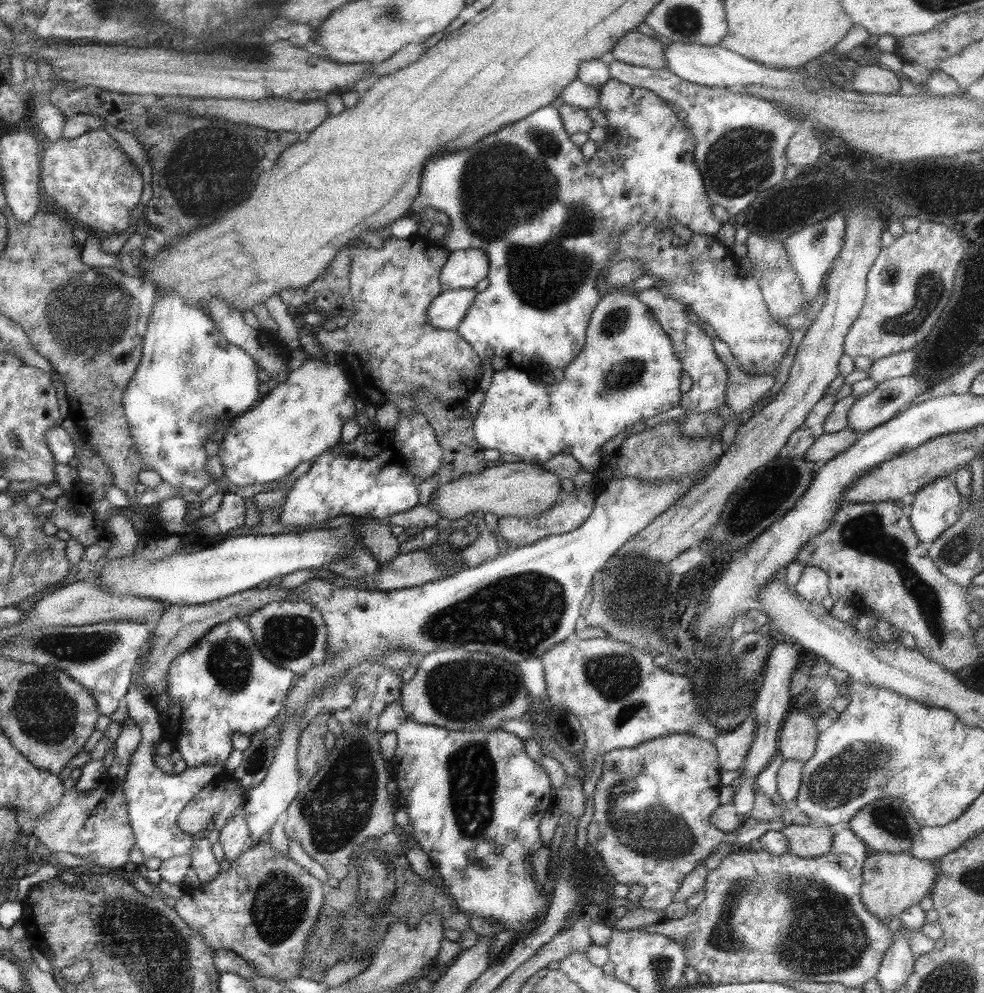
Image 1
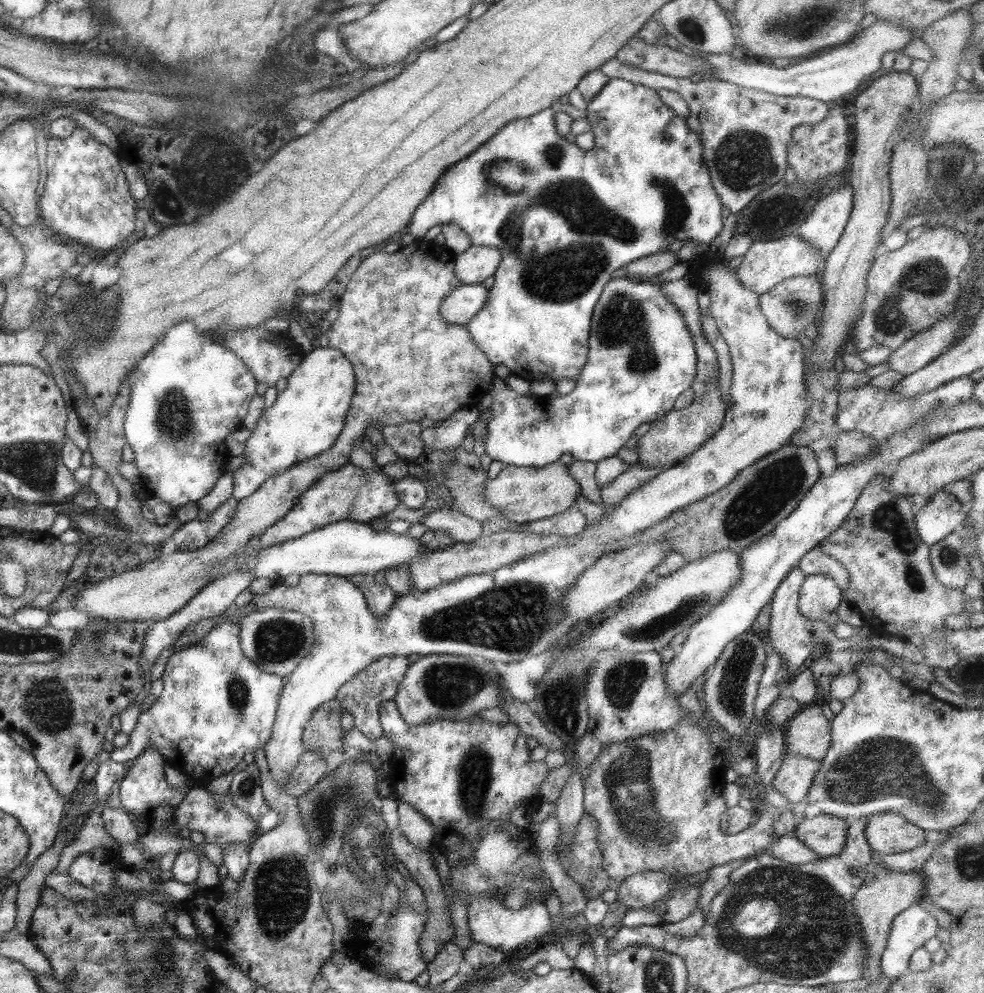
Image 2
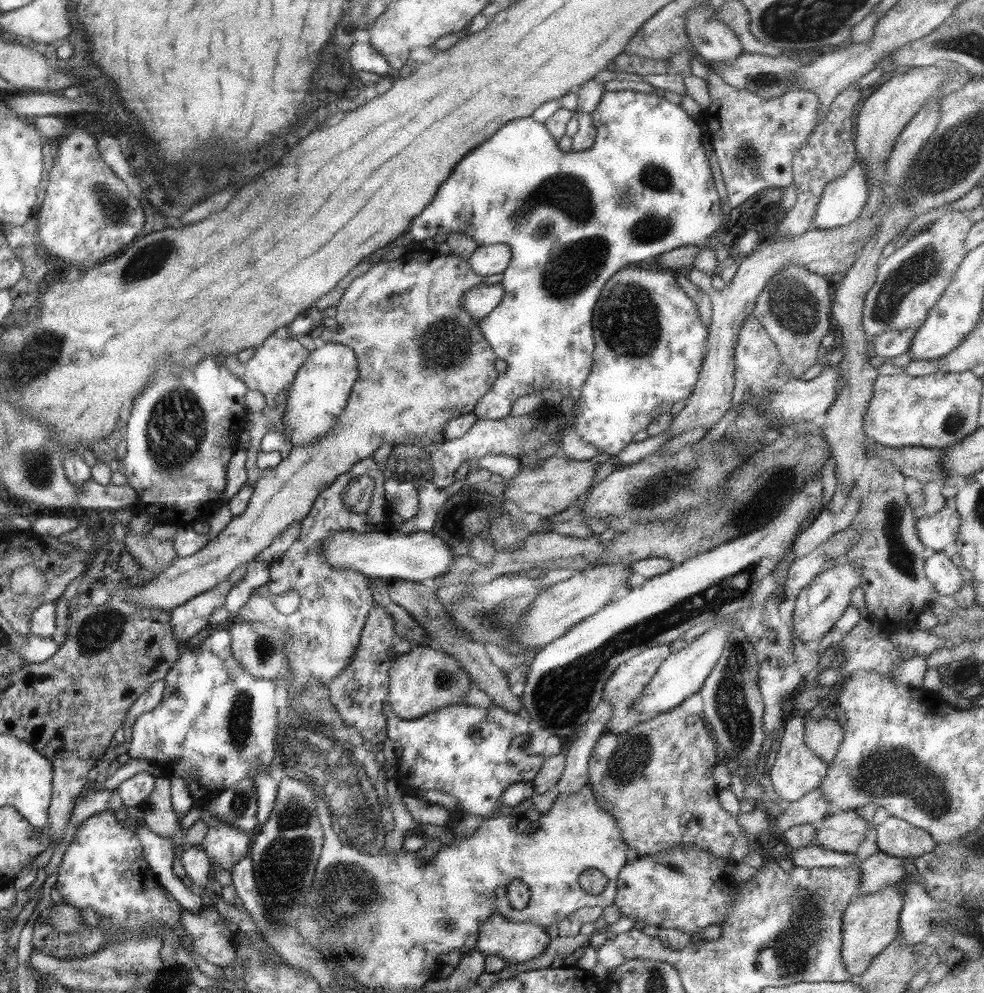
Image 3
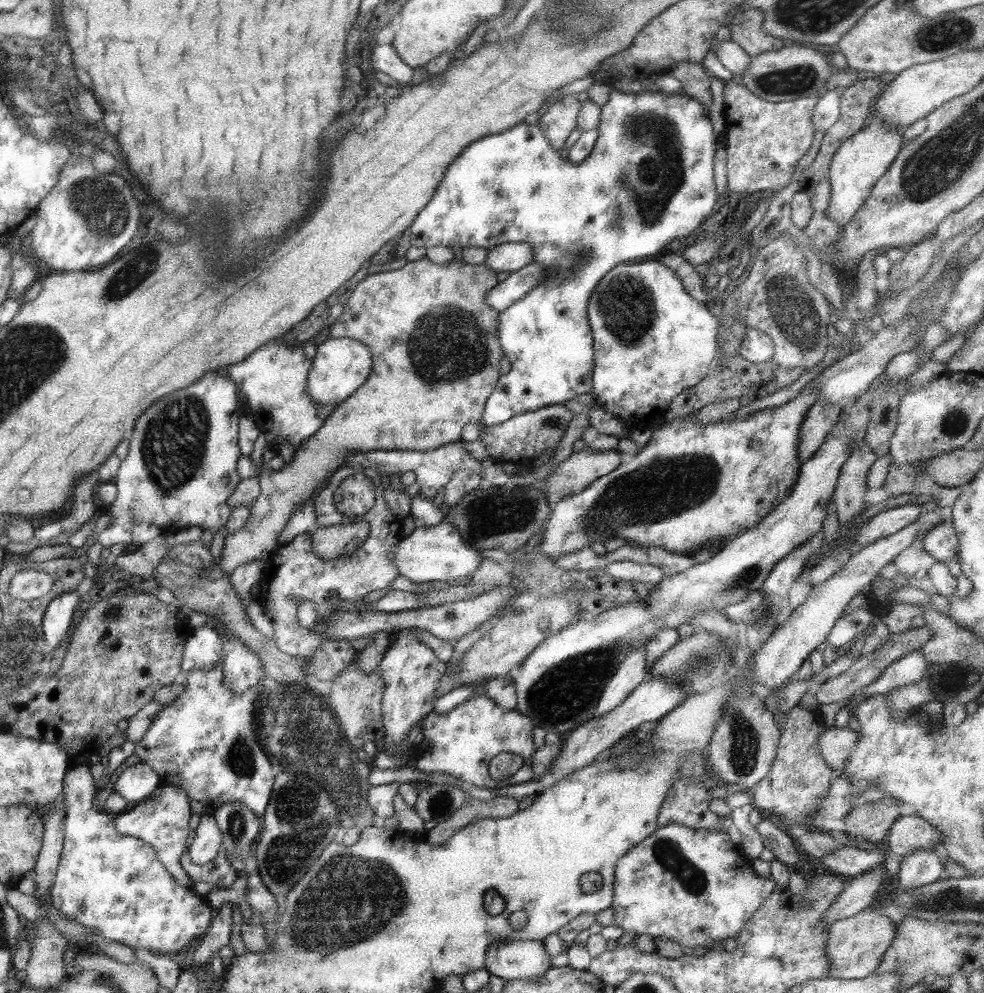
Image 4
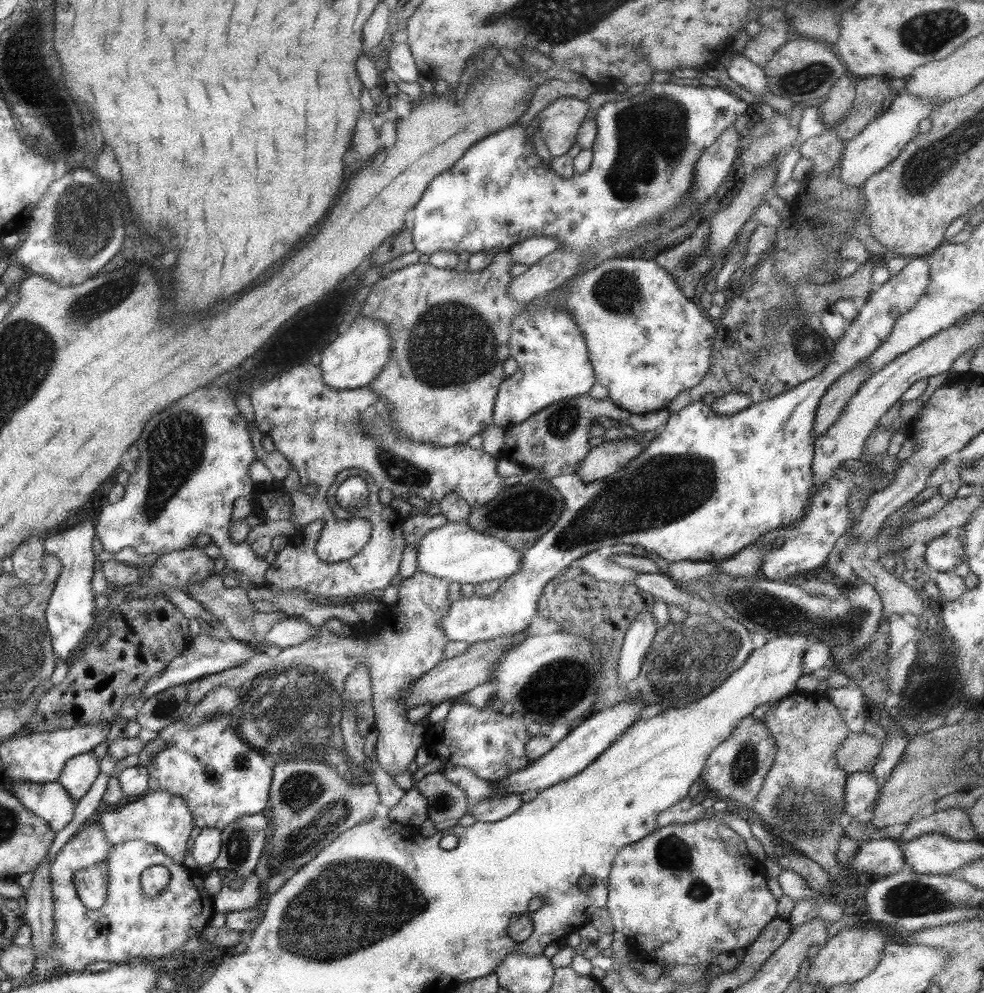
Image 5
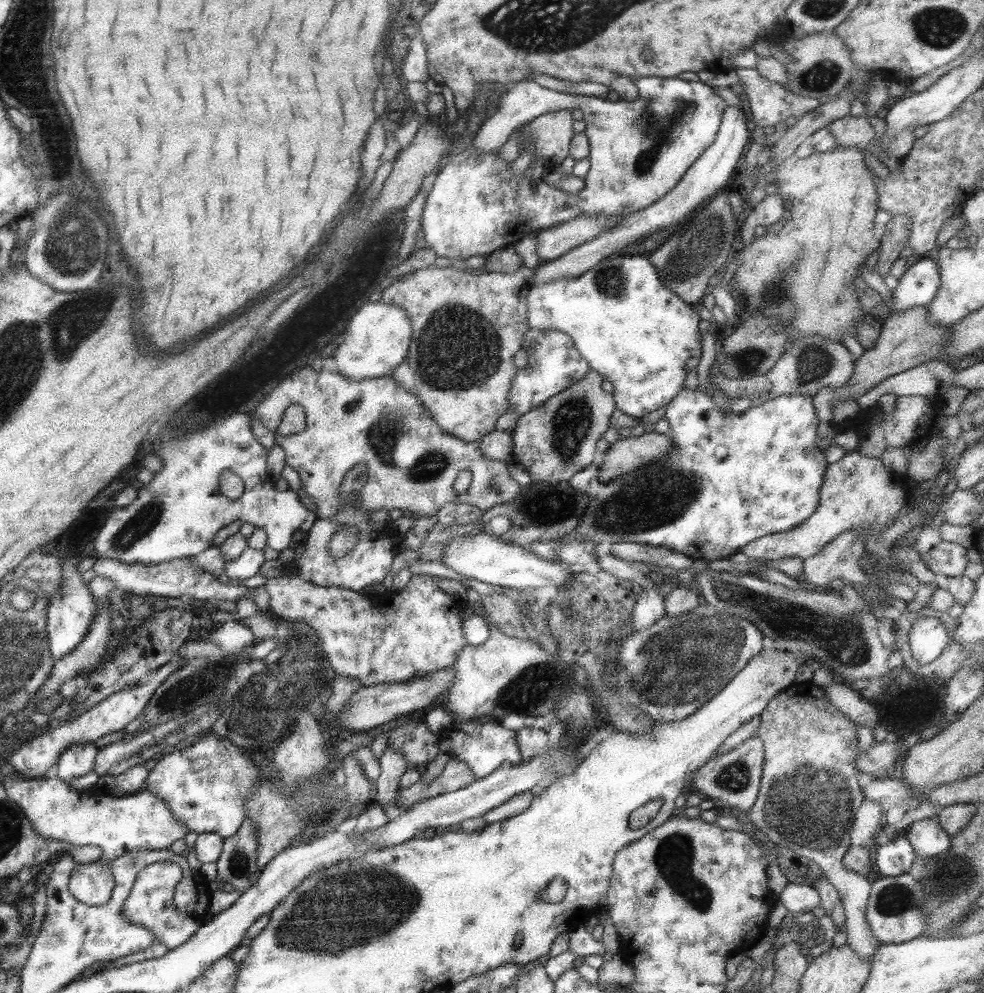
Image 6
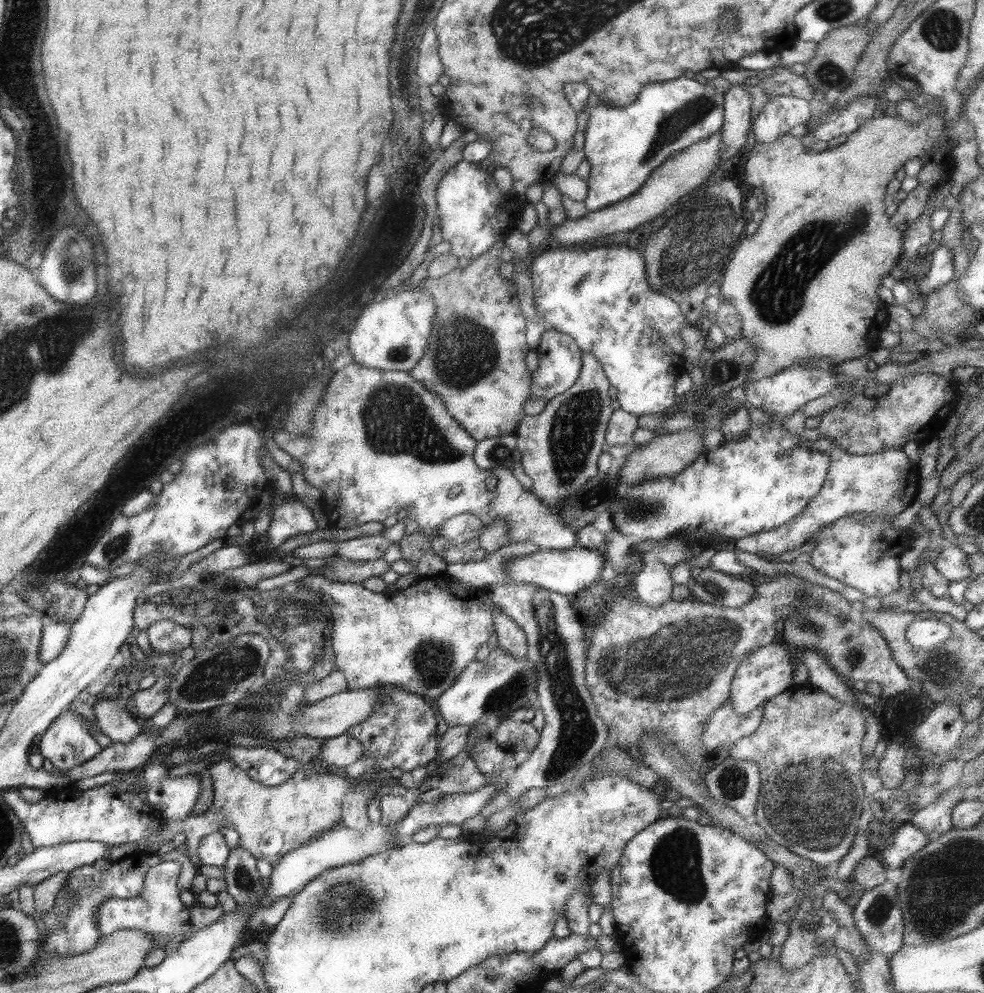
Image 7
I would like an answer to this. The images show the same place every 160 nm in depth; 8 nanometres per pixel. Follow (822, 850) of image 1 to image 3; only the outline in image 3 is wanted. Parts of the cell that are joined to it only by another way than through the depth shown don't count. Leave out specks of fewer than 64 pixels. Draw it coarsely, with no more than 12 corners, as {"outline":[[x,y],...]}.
{"outline":[[854,810],[815,824],[820,847],[855,853],[871,827]]}

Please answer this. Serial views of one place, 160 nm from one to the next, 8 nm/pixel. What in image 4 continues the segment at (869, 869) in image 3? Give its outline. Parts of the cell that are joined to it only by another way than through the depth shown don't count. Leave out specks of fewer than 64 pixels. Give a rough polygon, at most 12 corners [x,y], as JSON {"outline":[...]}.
{"outline":[[884,864],[847,879],[822,914],[825,934],[877,900]]}

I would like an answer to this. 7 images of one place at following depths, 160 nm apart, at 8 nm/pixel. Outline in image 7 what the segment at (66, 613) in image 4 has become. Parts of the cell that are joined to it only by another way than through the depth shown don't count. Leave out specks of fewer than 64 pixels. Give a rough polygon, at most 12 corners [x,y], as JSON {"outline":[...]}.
{"outline":[[46,619],[39,641],[39,663],[63,650],[71,622]]}

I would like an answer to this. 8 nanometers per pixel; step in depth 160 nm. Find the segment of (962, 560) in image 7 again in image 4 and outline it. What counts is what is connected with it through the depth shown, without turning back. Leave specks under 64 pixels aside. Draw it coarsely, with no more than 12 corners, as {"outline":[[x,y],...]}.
{"outline":[[942,521],[925,532],[922,549],[935,562],[957,554],[952,523]]}

